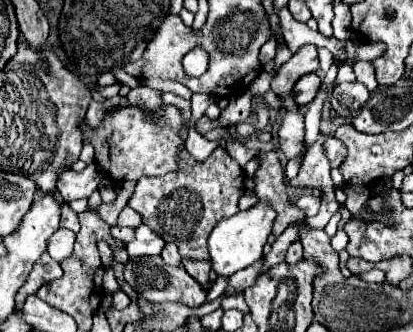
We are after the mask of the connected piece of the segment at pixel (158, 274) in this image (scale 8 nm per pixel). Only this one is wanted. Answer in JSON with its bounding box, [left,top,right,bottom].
[123,257,205,307]

